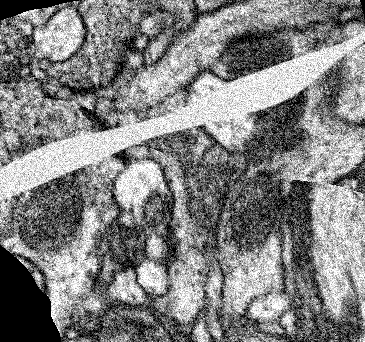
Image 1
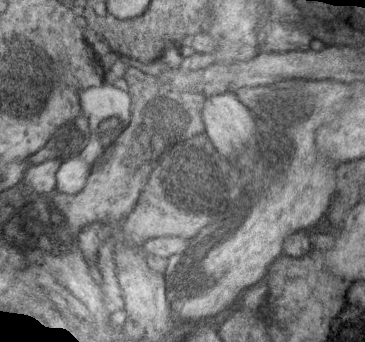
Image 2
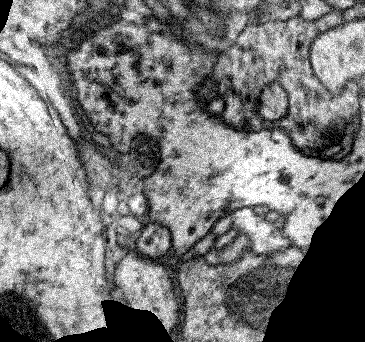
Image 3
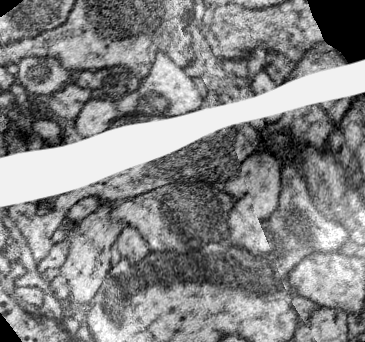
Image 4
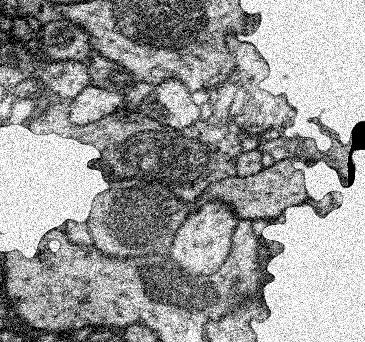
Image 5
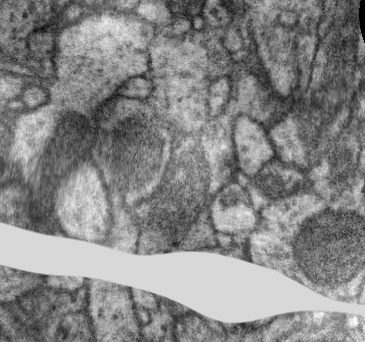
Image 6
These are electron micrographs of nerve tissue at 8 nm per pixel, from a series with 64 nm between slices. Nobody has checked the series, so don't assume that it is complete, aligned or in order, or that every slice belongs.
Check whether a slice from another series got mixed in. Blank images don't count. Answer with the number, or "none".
3

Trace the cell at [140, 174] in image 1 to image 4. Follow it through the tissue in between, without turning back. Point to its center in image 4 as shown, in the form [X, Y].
[169, 89]

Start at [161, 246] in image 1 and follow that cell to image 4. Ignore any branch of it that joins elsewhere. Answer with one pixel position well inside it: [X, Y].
[126, 105]

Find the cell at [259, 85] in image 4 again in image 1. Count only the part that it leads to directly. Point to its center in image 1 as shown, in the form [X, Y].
[157, 45]

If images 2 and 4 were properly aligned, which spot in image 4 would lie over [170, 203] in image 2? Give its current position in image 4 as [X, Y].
[159, 207]

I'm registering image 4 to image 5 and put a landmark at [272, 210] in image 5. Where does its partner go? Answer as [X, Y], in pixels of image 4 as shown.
[309, 146]

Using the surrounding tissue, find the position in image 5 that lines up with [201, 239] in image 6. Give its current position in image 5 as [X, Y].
[210, 128]

